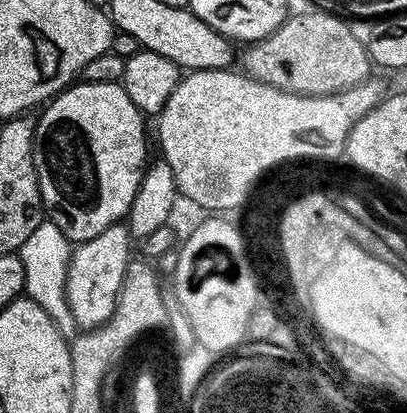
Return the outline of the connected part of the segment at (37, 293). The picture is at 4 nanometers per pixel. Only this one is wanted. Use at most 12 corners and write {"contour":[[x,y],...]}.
{"contour":[[49,219],[18,250],[25,296],[69,343],[71,243]]}

